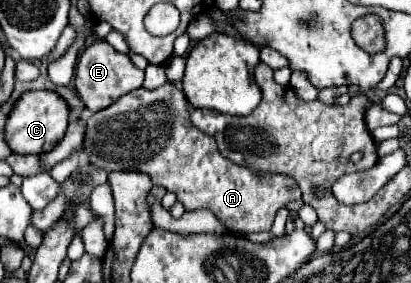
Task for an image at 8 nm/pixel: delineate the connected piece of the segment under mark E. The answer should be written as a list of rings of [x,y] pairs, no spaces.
[[[99,39],[91,45],[87,45],[77,61],[77,71],[75,71],[75,87],[85,103],[85,107],[95,113],[101,111],[109,105],[113,105],[121,95],[139,89],[143,85],[143,71],[137,69],[131,59],[119,51],[115,51],[107,41]]]

